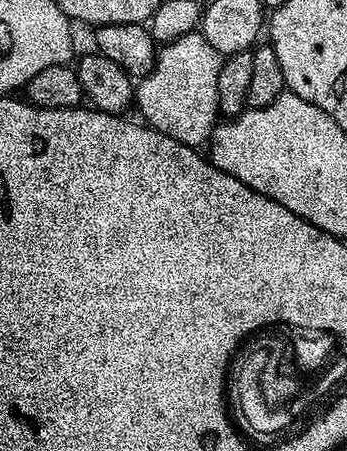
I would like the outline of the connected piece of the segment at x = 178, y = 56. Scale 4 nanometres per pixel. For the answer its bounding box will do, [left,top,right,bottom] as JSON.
[134,30,223,149]

